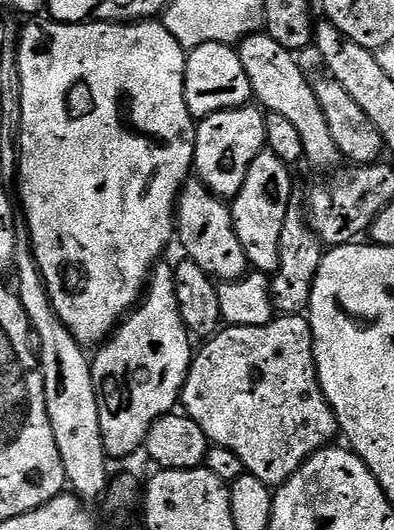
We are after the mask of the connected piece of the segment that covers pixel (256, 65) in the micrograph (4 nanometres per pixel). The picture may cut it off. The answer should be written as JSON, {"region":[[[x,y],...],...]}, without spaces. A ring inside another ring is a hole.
{"region":[[[261,31],[239,42],[238,52],[242,67],[246,67],[246,75],[252,84],[253,98],[268,113],[283,115],[297,129],[302,139],[304,161],[316,169],[341,164],[338,143],[334,143],[334,135],[330,135],[330,127],[326,124],[326,115],[322,115],[322,107],[318,103],[313,82],[308,82],[309,74],[301,69],[293,50],[282,47],[282,43],[268,36],[267,32]]]}

